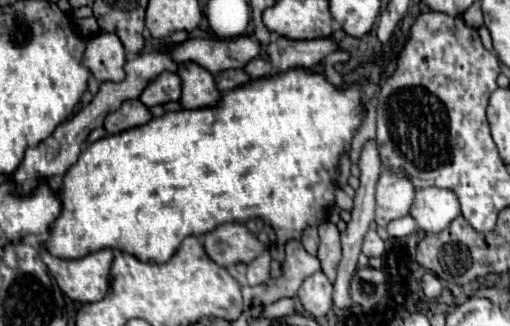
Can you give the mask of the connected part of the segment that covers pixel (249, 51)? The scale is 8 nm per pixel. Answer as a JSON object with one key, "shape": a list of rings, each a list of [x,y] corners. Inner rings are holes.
{"shape":[[[240,36],[234,40],[194,38],[172,50],[176,62],[196,62],[210,74],[220,74],[232,68],[244,68],[250,60],[262,56],[262,46],[256,38]]]}

